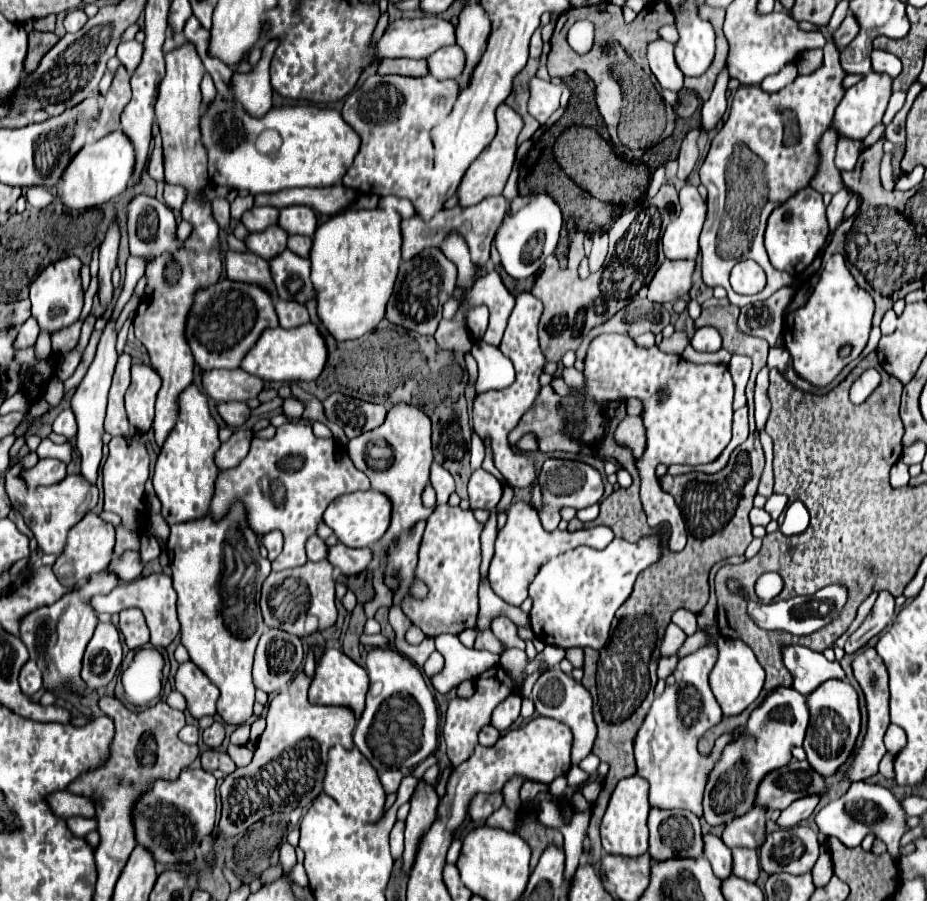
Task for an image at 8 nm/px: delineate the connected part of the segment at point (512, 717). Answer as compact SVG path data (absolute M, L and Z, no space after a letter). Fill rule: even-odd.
M518 695L508 697L502 705L498 705L498 709L494 709L492 713L492 725L498 731L508 731L512 727L512 723L520 717L520 699Z

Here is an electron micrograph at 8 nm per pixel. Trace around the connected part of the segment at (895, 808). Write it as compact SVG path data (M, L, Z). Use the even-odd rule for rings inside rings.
M858 781L854 785L850 785L850 789L830 801L826 807L822 807L816 817L814 823L818 825L818 829L830 837L838 837L846 847L858 847L862 843L862 839L868 833L874 833L876 837L882 837L882 841L886 843L888 851L892 857L900 855L900 837L906 831L906 815L898 803L898 799L884 787L880 785L872 785Z

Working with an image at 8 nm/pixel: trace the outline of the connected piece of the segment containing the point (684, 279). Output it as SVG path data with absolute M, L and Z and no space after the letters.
M664 261L648 283L648 299L666 303L688 295L692 287L694 261Z

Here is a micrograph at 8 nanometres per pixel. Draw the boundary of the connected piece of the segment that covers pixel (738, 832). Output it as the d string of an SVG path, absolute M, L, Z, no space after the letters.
M750 809L746 815L740 815L736 821L730 821L724 825L724 831L720 839L728 847L744 845L750 849L758 849L762 845L762 839L766 839L766 811L764 809Z

